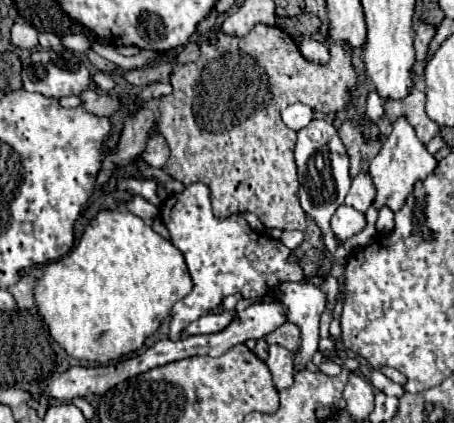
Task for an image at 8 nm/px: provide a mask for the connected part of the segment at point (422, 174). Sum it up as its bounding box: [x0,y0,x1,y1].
[343,115,437,253]

